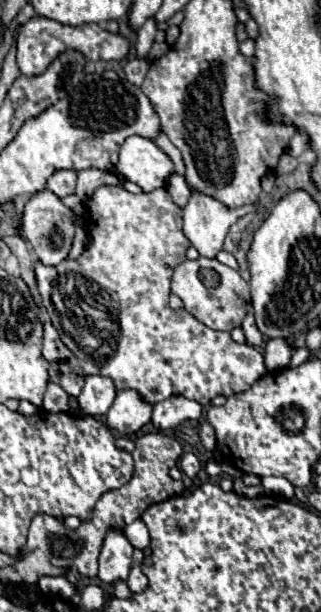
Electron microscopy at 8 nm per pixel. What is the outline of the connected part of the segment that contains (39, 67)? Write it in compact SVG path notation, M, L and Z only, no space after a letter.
M35 16L19 28L16 48L16 61L21 74L37 76L37 74L43 74L47 70L47 66L65 50L77 50L77 52L85 54L87 60L93 60L93 62L119 60L119 58L125 58L125 54L129 50L129 42L123 36L117 36L117 34L103 30L99 24L65 26L65 24L59 24L55 20L43 18L43 16Z

